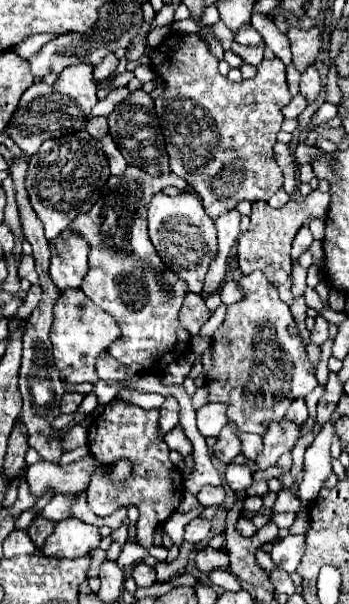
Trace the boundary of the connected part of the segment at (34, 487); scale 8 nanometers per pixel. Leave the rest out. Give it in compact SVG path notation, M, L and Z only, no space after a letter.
M86 455L84 459L78 459L70 465L54 465L46 461L38 461L28 467L28 487L34 497L42 497L44 493L52 491L54 495L74 495L88 487L94 471L98 469L98 463L92 455Z

